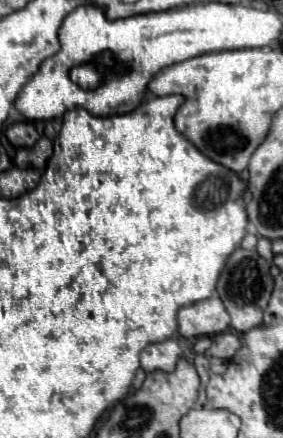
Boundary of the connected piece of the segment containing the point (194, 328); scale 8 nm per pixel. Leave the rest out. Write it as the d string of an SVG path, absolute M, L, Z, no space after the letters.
M212 295L210 299L198 301L194 305L182 307L178 311L178 329L180 329L180 335L186 339L192 339L198 335L216 335L216 333L222 333L228 325L230 325L228 313L218 295Z

